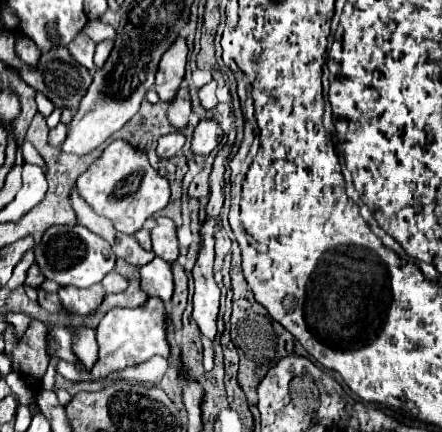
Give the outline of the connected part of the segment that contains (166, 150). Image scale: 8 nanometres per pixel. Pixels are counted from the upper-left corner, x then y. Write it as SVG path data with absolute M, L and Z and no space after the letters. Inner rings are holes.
M175 131L175 133L169 133L169 135L163 135L157 143L157 155L159 157L173 157L185 143L185 137Z

